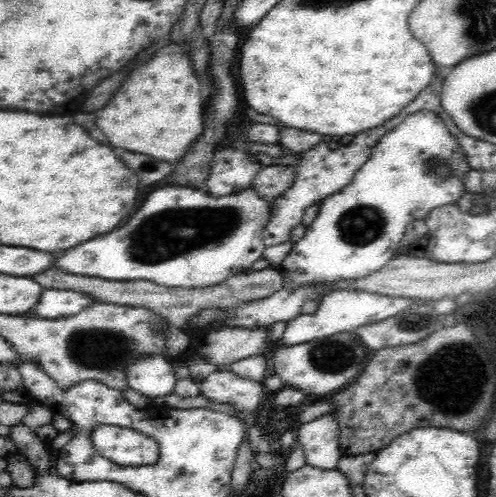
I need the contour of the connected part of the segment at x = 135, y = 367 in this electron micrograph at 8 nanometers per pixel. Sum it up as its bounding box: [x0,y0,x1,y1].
[126,354,178,398]

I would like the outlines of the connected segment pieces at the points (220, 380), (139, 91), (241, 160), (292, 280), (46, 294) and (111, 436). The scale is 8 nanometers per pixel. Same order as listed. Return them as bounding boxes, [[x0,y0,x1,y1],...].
[[199,369,266,414],[96,42,204,162],[205,146,264,198],[222,110,472,328],[28,290,98,319],[90,424,159,466]]

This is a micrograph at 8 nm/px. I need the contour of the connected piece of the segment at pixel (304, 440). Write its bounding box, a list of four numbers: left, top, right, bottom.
[297,412,343,470]

